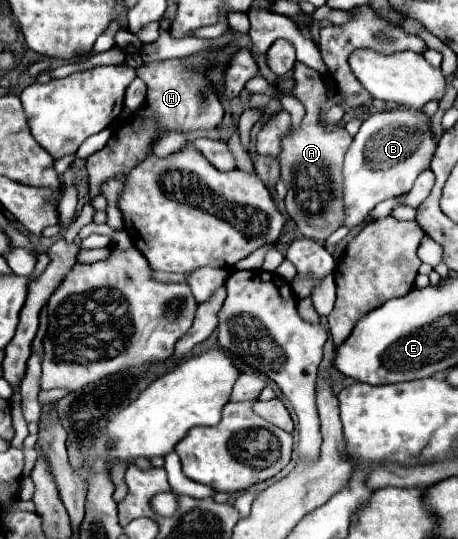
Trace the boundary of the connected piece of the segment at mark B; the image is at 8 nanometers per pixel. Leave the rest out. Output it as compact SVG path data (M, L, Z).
M397 107L381 109L369 115L359 133L353 137L345 153L343 179L345 179L345 223L347 227L363 225L367 213L381 201L407 193L415 179L431 165L437 143L431 131L431 119L423 109Z

